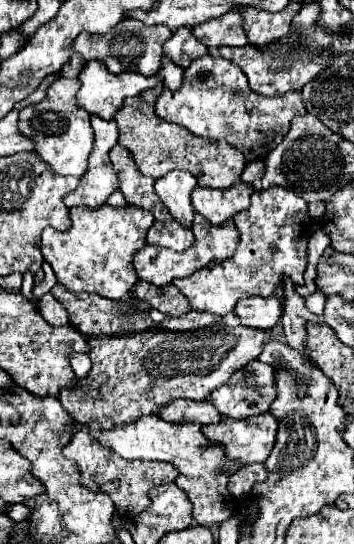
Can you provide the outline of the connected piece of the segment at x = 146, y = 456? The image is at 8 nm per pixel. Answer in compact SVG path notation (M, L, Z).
M141 416L135 424L115 430L91 430L103 446L117 452L121 458L139 460L161 460L171 462L181 476L177 476L177 486L185 490L189 502L193 504L193 520L197 524L221 524L235 514L235 500L227 490L229 478L243 466L239 462L225 462L225 450L221 446L205 446L205 436L199 424L169 424L159 416Z

